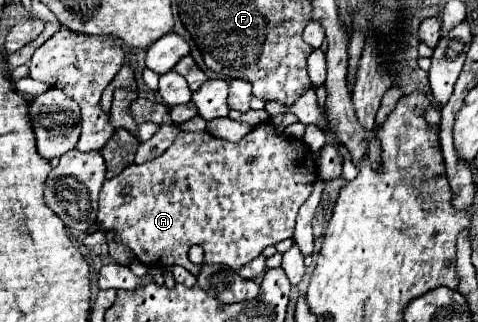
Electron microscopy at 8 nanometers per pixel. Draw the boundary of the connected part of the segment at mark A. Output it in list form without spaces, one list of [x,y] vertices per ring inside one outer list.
[[[270,121],[256,125],[238,143],[212,137],[208,131],[180,133],[160,157],[144,165],[132,163],[118,177],[104,183],[96,225],[104,231],[114,231],[116,241],[128,245],[138,261],[148,267],[166,269],[182,265],[192,275],[198,275],[200,265],[194,265],[188,259],[188,251],[192,245],[200,245],[204,249],[206,265],[220,263],[238,271],[268,245],[276,245],[282,239],[292,237],[296,213],[312,193],[316,171],[310,147],[296,137],[278,133]]]

